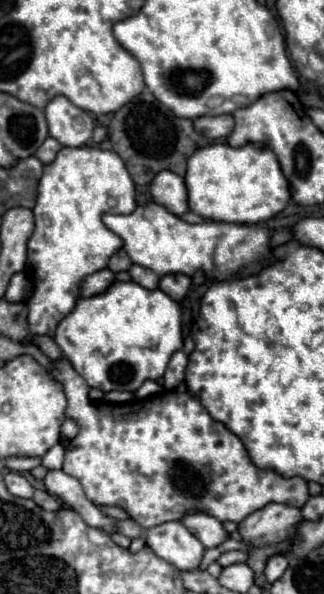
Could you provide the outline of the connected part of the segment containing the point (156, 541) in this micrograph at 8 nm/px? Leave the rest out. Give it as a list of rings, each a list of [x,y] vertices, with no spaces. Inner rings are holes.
[[[167,521],[145,531],[147,547],[155,555],[175,565],[179,571],[193,571],[201,563],[205,547],[193,537],[181,521]]]

